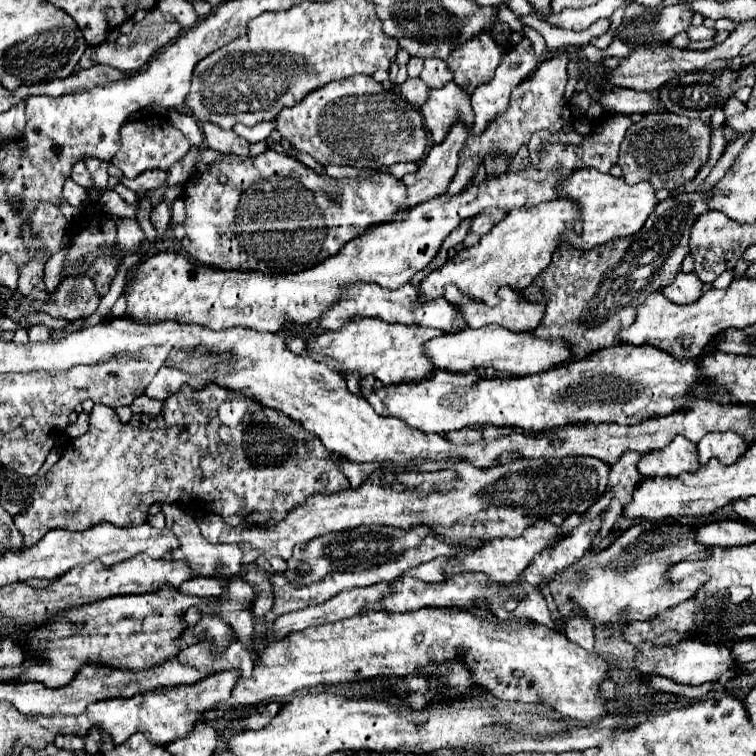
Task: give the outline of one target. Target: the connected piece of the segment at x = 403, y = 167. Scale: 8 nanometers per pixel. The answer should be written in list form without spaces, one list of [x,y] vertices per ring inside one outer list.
[[[395,164],[385,168],[383,172],[393,174],[396,178],[402,179],[406,174],[415,173],[419,170],[419,164]]]

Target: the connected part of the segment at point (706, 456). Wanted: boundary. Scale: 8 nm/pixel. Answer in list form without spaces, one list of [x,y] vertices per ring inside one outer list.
[[[711,432],[701,438],[697,444],[699,464],[707,464],[711,458],[717,458],[723,464],[733,464],[749,446],[735,432]]]

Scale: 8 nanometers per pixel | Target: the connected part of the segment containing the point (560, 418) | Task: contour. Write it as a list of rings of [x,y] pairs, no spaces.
[[[617,344],[603,350],[597,350],[577,362],[563,364],[559,368],[551,368],[537,376],[523,376],[523,378],[495,378],[495,380],[481,380],[475,372],[469,374],[453,374],[447,370],[437,370],[431,378],[425,380],[411,380],[403,384],[389,384],[383,386],[373,376],[365,376],[359,382],[363,398],[375,408],[381,416],[397,416],[405,420],[411,428],[421,432],[437,432],[447,434],[451,430],[469,428],[467,424],[483,426],[515,426],[525,432],[541,432],[567,426],[567,424],[601,424],[601,422],[615,422],[615,424],[637,424],[647,418],[667,416],[687,404],[687,400],[695,400],[691,394],[691,386],[697,382],[697,366],[695,362],[681,364],[667,352],[659,352],[651,346],[631,346],[631,344]]]

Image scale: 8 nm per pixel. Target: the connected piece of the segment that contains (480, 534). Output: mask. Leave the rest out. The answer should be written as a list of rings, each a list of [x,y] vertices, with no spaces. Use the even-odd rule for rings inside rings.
[[[573,456],[573,458],[553,458],[553,460],[511,460],[505,464],[497,464],[491,468],[475,468],[471,462],[457,462],[445,470],[437,472],[401,472],[391,476],[385,476],[383,472],[375,470],[369,474],[369,478],[359,486],[359,488],[347,488],[335,496],[323,496],[315,494],[307,502],[297,504],[285,520],[281,520],[275,528],[265,530],[261,526],[253,524],[241,524],[233,528],[235,534],[235,544],[243,548],[243,564],[255,562],[259,556],[281,556],[287,560],[293,552],[295,544],[309,542],[313,538],[325,536],[329,532],[345,532],[353,530],[359,526],[393,526],[401,530],[411,530],[415,526],[427,526],[435,534],[449,538],[451,542],[459,544],[465,538],[477,538],[477,540],[489,540],[495,536],[521,536],[521,532],[535,524],[537,520],[551,522],[559,526],[569,514],[583,514],[599,496],[603,496],[607,488],[607,476],[609,476],[609,466],[601,462],[599,458],[589,458],[589,456]],[[381,480],[391,480],[391,482],[401,482],[405,486],[403,492],[395,492],[389,488],[381,486]]]

